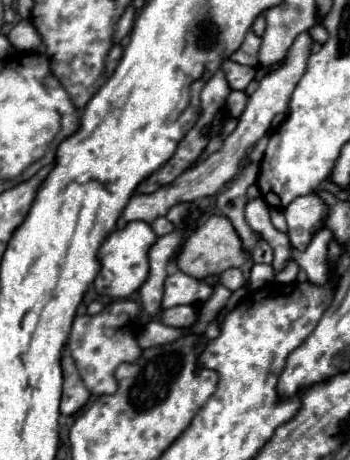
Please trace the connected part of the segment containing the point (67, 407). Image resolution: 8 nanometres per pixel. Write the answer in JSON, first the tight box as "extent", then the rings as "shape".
{"extent":[61,354,91,416],"shape":[[[69,354],[63,356],[61,366],[63,366],[63,380],[65,380],[63,398],[61,398],[61,414],[71,416],[71,414],[79,412],[87,404],[91,394],[85,388],[81,376],[77,376],[77,368],[75,368],[73,358]]]}

